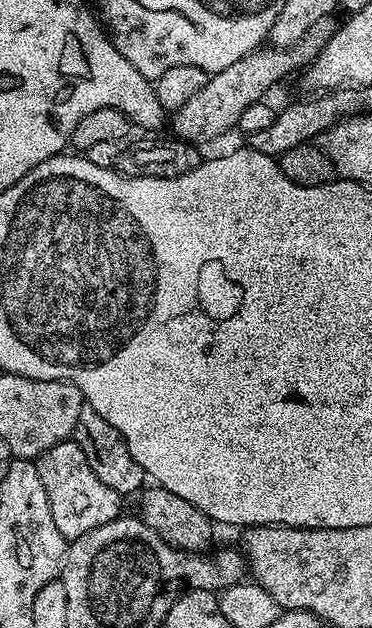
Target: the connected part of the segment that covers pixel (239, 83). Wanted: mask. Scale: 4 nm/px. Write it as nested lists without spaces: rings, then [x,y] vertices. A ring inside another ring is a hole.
[[[319,26],[308,33],[293,50],[263,46],[245,56],[240,62],[232,62],[232,66],[213,73],[207,79],[204,90],[200,90],[200,94],[192,98],[192,102],[188,102],[188,106],[181,108],[173,117],[173,135],[179,140],[191,142],[214,140],[217,136],[224,135],[229,128],[233,129],[237,125],[240,114],[244,114],[248,106],[259,103],[265,97],[262,95],[273,84],[280,83],[289,72],[296,71],[298,67],[301,69],[303,65],[313,60],[323,44],[329,40],[330,34],[329,27]]]

